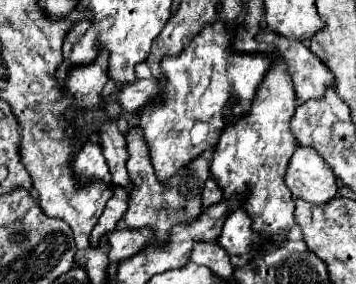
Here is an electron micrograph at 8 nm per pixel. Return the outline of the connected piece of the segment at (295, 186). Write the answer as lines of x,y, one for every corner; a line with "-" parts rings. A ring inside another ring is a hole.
298,146
286,172
286,184
294,198
324,206
338,192
336,176
330,166
308,146

